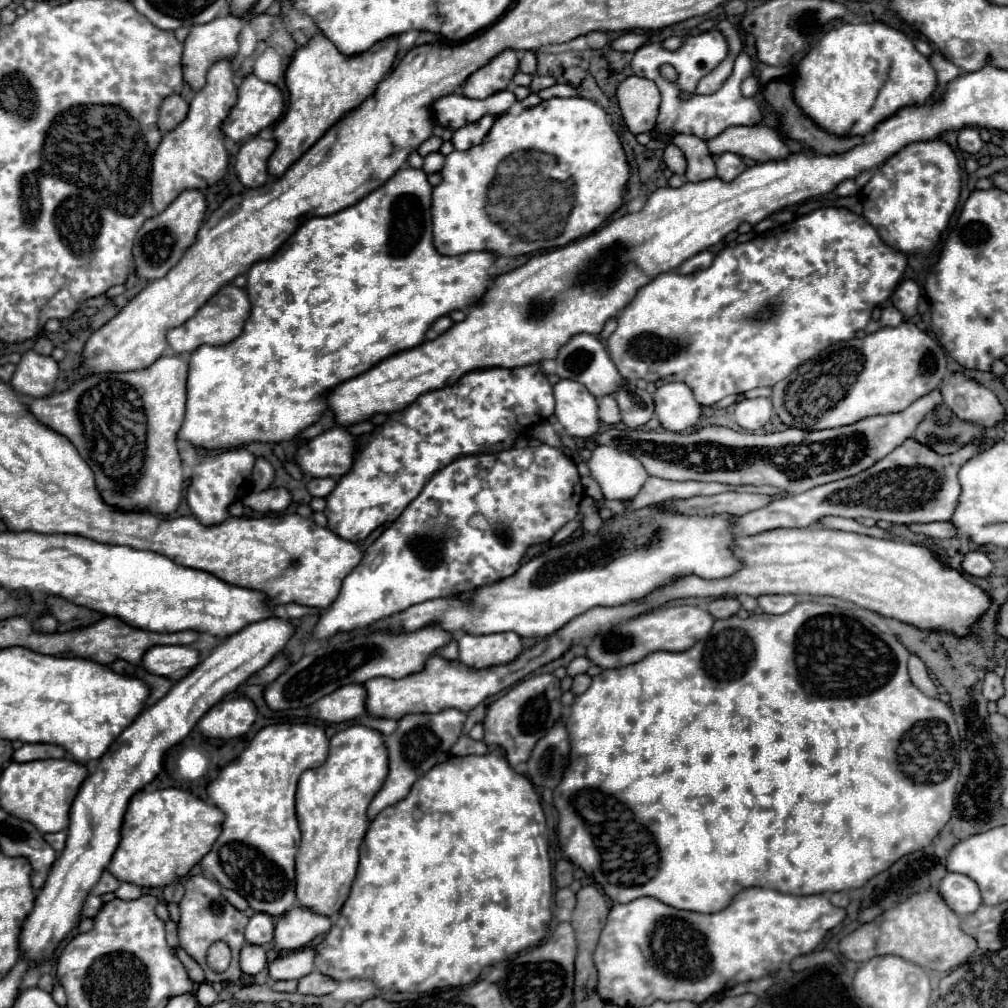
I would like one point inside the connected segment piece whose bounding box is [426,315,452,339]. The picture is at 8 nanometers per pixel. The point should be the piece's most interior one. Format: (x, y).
(440, 325)

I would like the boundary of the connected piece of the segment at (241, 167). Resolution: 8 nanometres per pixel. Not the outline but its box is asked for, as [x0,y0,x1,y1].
[236,137,274,187]

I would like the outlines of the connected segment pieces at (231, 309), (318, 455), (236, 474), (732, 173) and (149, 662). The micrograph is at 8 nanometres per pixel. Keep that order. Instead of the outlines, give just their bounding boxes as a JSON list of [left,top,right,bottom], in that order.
[[168,285,250,355],[296,427,356,479],[178,441,256,525],[716,153,746,181],[142,645,200,681]]

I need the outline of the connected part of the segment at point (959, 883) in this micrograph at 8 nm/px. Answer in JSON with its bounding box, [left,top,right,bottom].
[938,873,982,917]

